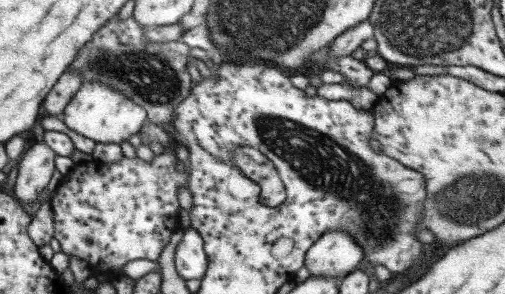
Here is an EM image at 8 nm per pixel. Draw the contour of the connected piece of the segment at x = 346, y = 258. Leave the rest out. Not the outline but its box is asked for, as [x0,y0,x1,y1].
[306,231,365,277]

